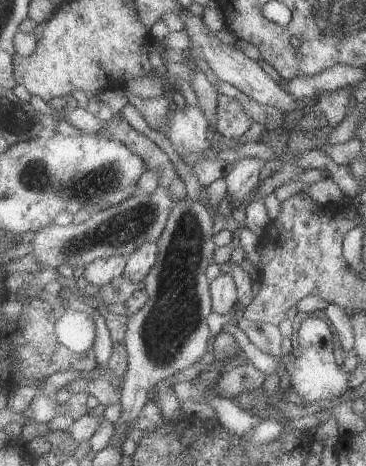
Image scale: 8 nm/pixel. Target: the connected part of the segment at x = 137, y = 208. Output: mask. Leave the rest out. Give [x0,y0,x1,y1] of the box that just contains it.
[30,186,173,273]

